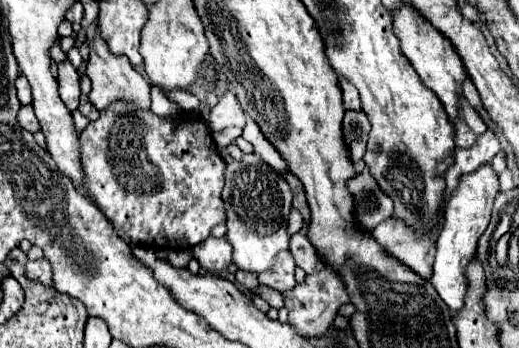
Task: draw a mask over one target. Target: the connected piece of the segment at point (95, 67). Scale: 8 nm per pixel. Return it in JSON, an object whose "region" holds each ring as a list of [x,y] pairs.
{"region":[[[99,27],[95,29],[91,41],[89,41],[89,61],[87,61],[87,77],[91,79],[91,93],[89,93],[89,99],[91,103],[97,107],[97,109],[103,109],[107,107],[109,103],[117,101],[117,99],[129,99],[129,101],[137,101],[139,107],[147,109],[151,105],[149,101],[149,81],[131,67],[129,59],[125,59],[123,55],[113,55],[105,43],[105,39],[101,37],[101,31]]]}

